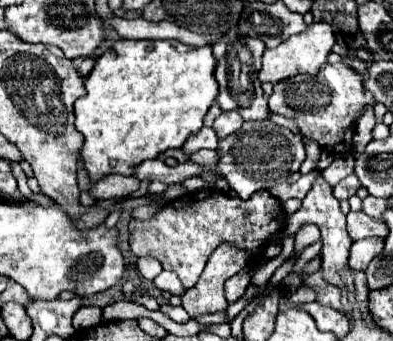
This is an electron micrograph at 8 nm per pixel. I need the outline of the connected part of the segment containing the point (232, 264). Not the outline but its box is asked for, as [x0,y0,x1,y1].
[181,245,245,319]

